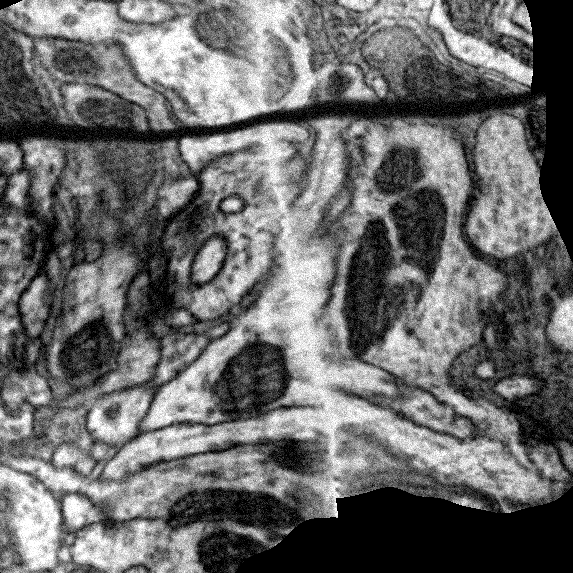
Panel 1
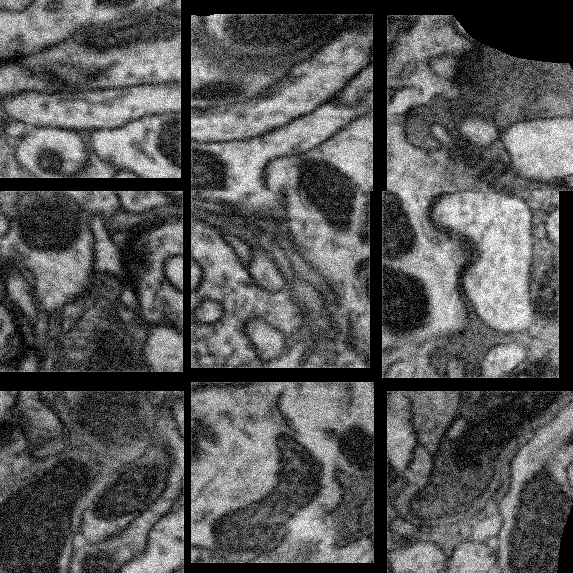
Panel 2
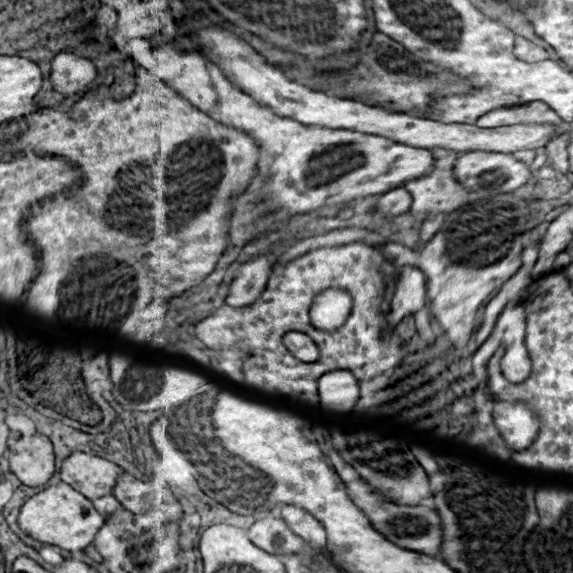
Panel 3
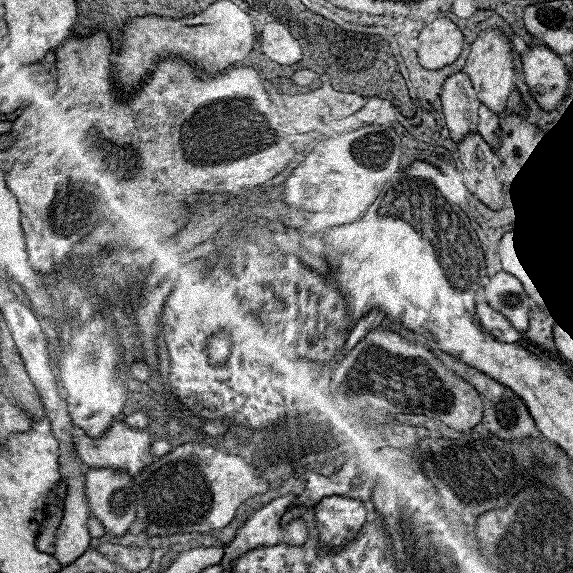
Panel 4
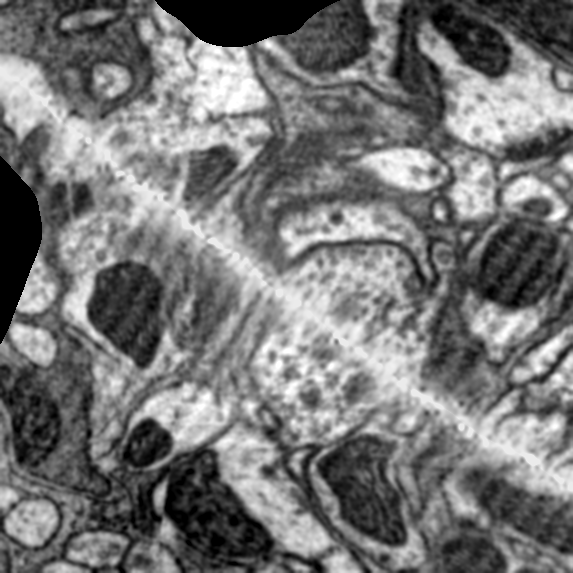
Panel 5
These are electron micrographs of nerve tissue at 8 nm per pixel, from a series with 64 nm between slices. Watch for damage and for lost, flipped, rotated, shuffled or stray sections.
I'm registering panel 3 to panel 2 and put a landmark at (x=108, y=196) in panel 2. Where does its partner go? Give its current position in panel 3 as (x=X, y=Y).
(x=417, y=210)

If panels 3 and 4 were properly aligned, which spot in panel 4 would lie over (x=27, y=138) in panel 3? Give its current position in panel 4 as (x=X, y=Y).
(x=90, y=53)

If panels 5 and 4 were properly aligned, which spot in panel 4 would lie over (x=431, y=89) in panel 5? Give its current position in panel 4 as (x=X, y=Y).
(x=5, y=416)

